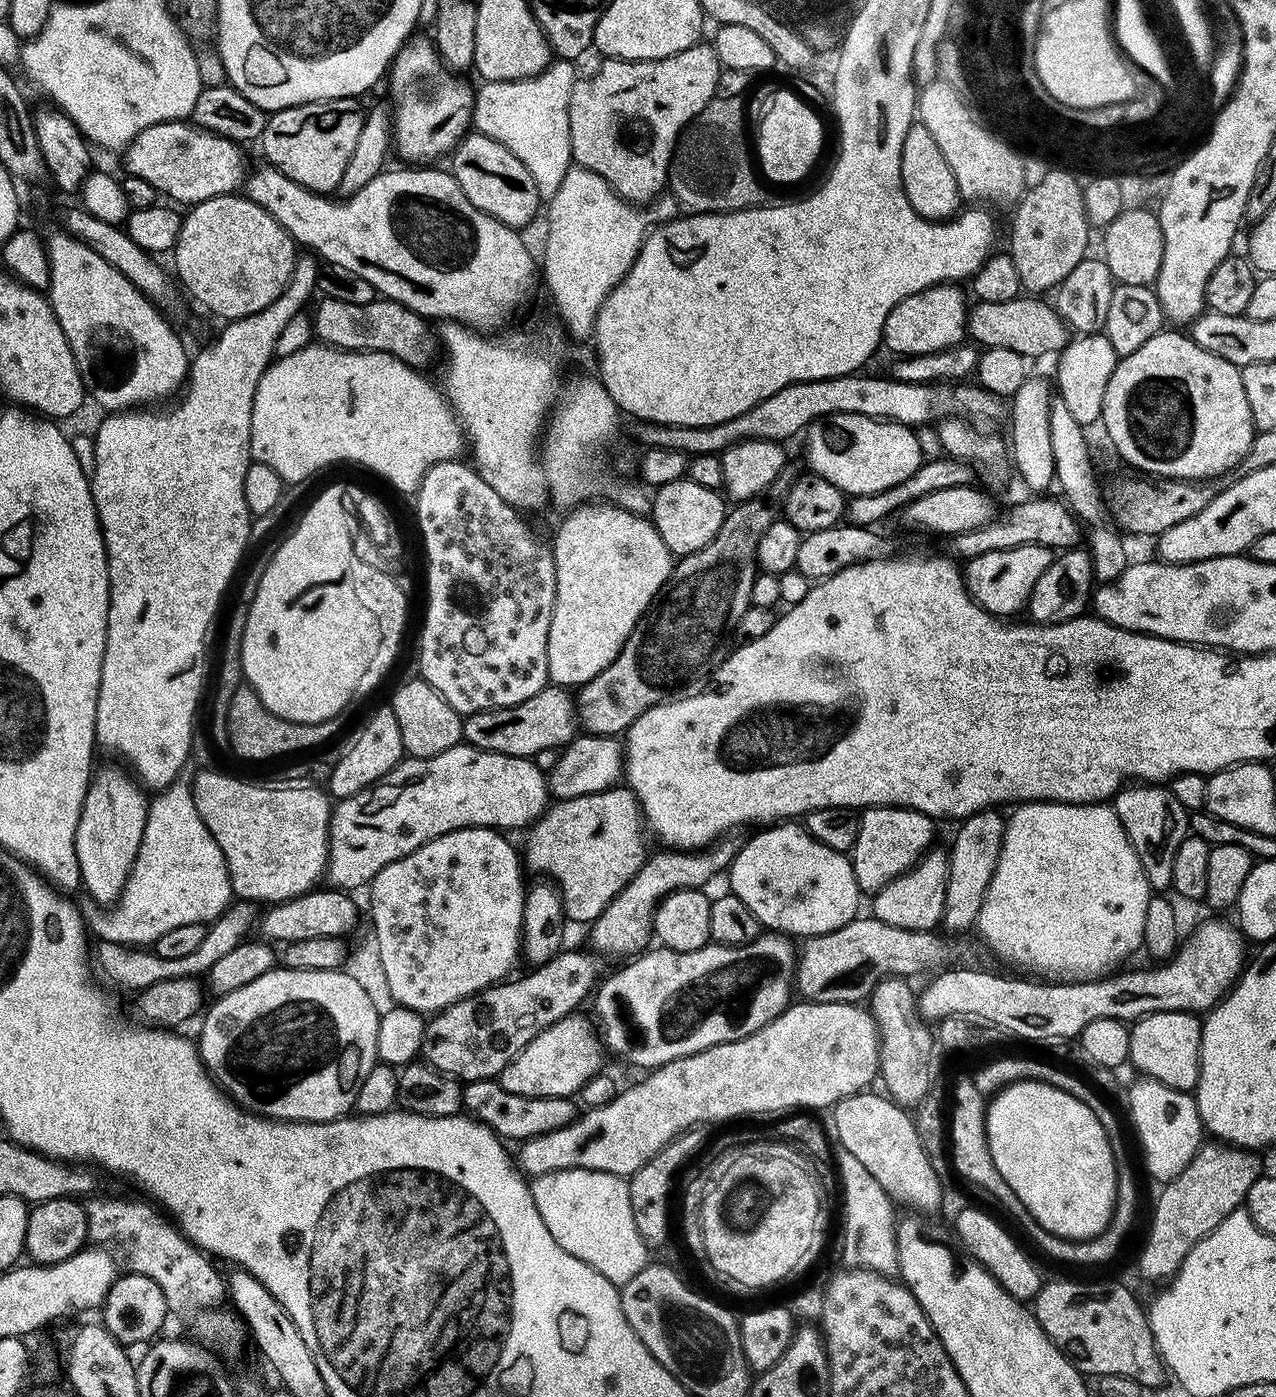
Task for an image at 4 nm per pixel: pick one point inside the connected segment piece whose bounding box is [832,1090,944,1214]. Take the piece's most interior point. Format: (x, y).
(882, 1136)

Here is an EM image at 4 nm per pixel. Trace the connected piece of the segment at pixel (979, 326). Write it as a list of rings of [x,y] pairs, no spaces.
[[[1017,298],[1010,302],[976,302],[971,305],[967,313],[967,335],[972,336],[985,349],[994,347],[1005,347],[1007,350],[1014,350],[1025,358],[1031,356],[1048,356],[1058,354],[1064,349],[1070,339],[1069,324],[1056,313],[1055,307],[1051,303],[1043,304],[1040,298]]]

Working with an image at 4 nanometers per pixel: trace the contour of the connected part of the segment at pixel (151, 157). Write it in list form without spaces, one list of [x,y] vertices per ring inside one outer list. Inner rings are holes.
[[[171,120],[150,126],[123,149],[127,175],[146,178],[161,197],[169,196],[177,205],[200,204],[215,196],[235,193],[246,179],[245,149],[234,140],[197,128],[191,122]]]

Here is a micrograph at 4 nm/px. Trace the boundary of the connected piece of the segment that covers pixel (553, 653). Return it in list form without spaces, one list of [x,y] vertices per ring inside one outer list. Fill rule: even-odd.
[[[612,502],[583,503],[563,518],[556,541],[550,544],[556,567],[556,601],[550,618],[548,678],[556,686],[579,686],[614,662],[637,620],[653,607],[660,589],[667,584],[674,567],[674,554],[662,542],[649,517],[635,516]]]

